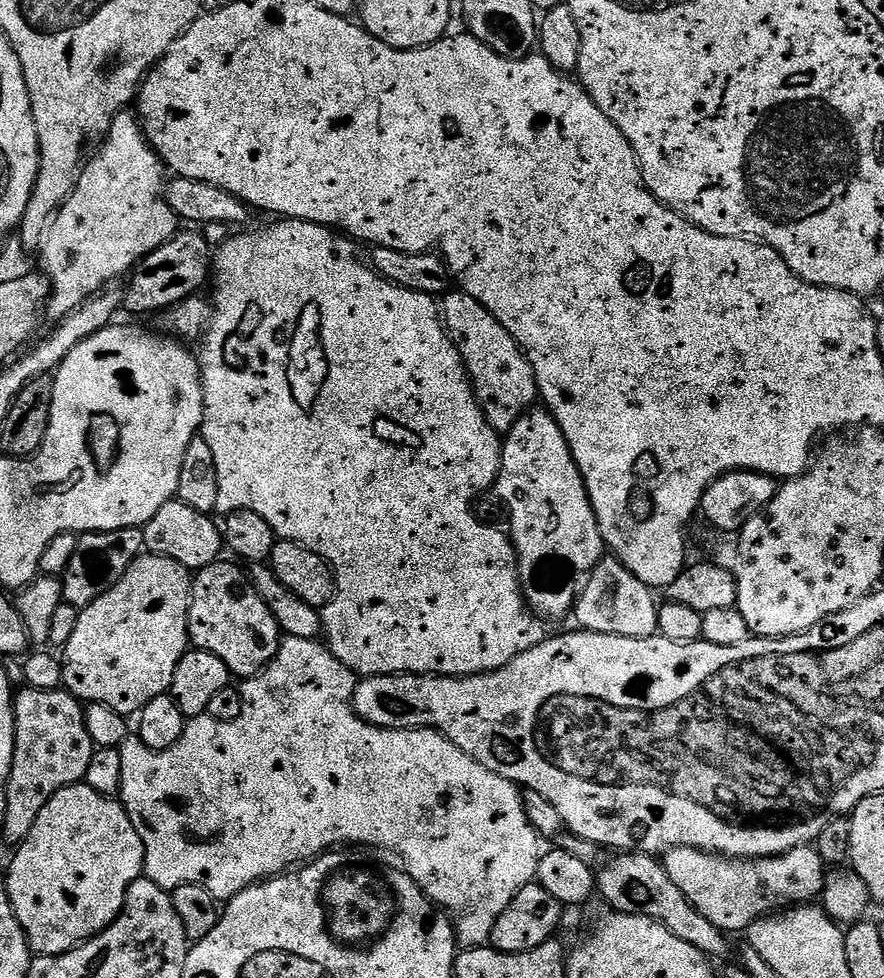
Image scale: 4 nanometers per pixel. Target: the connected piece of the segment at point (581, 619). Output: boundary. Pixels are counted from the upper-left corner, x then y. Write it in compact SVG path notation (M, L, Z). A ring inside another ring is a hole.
M601 559L596 569L588 575L588 580L576 599L574 617L581 629L586 632L610 634L622 638L645 640L658 632L657 593L644 585L641 580L621 560Z

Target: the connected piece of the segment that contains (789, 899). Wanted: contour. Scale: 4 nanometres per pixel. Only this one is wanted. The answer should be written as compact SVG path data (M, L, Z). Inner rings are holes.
M809 846L790 850L785 856L732 859L714 852L700 852L697 848L671 848L669 852L663 853L662 863L666 874L670 874L670 882L674 882L674 886L678 886L678 890L682 890L689 902L702 914L706 914L714 926L725 930L746 930L762 916L793 906L803 906L819 897L824 888L826 865L816 850Z

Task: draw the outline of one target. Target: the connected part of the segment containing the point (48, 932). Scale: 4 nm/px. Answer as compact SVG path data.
M86 783L58 790L34 818L30 834L15 849L6 887L14 914L36 956L61 956L92 940L118 918L126 894L144 870L144 847L119 799L98 794Z

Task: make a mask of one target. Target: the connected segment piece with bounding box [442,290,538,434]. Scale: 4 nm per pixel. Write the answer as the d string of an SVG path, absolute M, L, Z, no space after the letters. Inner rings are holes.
M452 290L443 297L442 319L448 336L454 342L458 354L468 371L472 390L484 412L486 422L497 434L506 434L537 403L536 379L530 362L525 358L520 343L470 294L463 290ZM445 299L445 300L444 300ZM444 300L444 304L443 304Z

